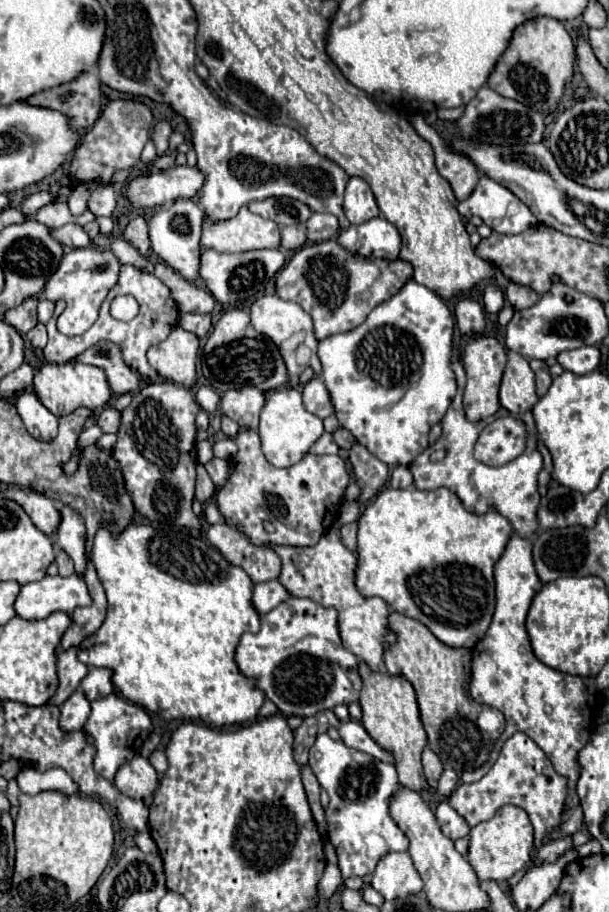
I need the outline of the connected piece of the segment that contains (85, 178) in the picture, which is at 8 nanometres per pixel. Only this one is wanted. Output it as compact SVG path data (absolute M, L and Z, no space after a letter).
M116 99L110 101L94 127L84 135L80 147L74 151L70 175L74 185L78 183L110 183L112 175L116 171L128 171L134 169L140 163L140 153L148 141L148 129L152 125L152 111L142 101L134 99Z

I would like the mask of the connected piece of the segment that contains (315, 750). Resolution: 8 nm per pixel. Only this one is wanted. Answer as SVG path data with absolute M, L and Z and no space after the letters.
M326 733L318 735L316 743L310 747L308 765L314 771L320 787L330 795L330 805L326 809L328 839L338 853L338 867L344 881L374 873L376 863L384 855L408 849L406 835L388 813L390 797L398 789L394 765L350 749L342 741L330 739Z

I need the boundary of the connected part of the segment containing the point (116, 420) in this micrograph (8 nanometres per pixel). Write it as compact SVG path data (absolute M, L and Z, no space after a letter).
M108 405L98 417L98 425L102 427L104 433L116 433L120 427L120 417L122 417L122 413L116 407Z

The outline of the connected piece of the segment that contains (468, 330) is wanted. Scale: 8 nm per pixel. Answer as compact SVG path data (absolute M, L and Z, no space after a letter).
M462 297L456 303L454 309L456 315L456 327L462 335L474 335L480 333L486 327L486 319L484 319L484 309L482 305L472 299L472 297Z

